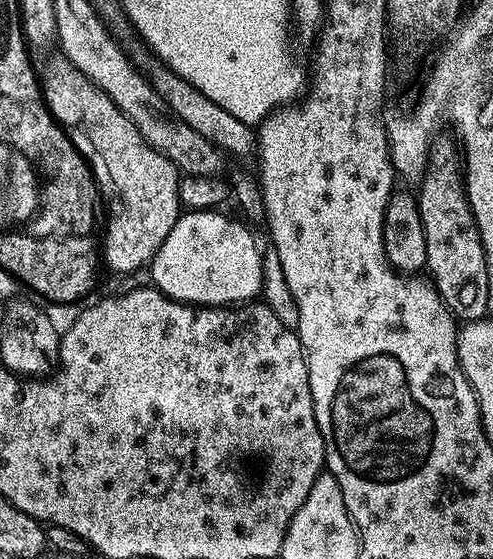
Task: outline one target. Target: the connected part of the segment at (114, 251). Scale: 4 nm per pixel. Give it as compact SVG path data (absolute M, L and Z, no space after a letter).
M59 60L39 78L46 106L62 127L78 126L85 130L89 142L105 157L105 170L109 178L121 189L125 206L129 211L125 218L117 218L105 234L103 262L117 274L129 274L140 266L148 267L163 240L175 228L183 213L179 188L183 185L177 165L156 150L137 131L135 124L118 108L83 72L69 61Z

